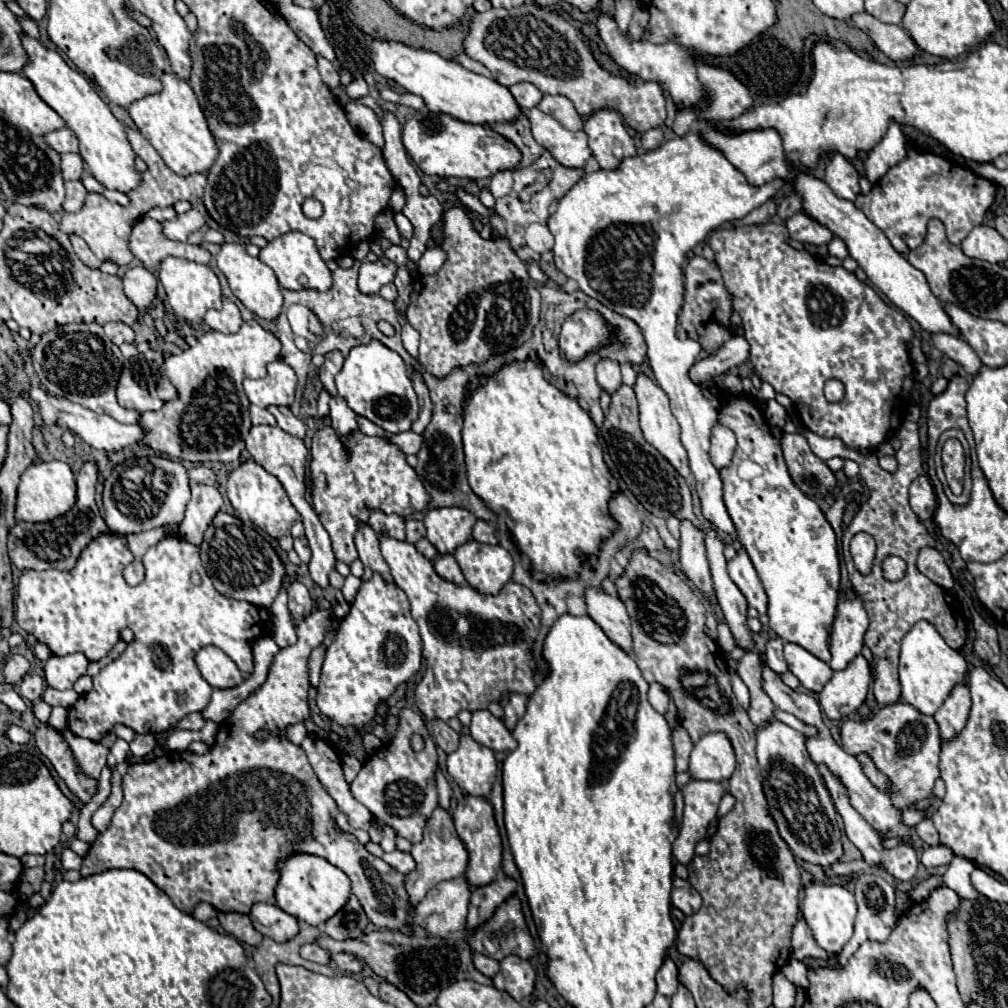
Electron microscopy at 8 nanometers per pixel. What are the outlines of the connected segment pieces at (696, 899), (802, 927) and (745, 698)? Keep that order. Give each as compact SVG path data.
M675 877L673 881L673 891L671 891L671 901L677 909L681 909L685 915L693 915L701 907L701 895L691 887L689 881L683 881Z
M803 919L793 929L793 953L791 953L791 957L793 959L799 959L799 961L803 961L807 957L829 959L827 951L823 951L815 943L815 939L813 939L813 935L811 935L811 931L809 931L809 927L807 927L807 923Z
M731 671L731 681L733 681L733 691L737 695L737 701L747 711L749 709L749 689L747 689L747 685L741 681L741 677L735 671Z

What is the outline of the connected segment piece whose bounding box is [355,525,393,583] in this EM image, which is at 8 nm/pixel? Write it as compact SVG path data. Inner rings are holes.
M365 525L365 527L361 527L357 531L355 545L357 545L359 559L363 561L363 565L367 565L375 573L383 575L385 583L393 583L391 571L389 571L389 567L387 567L387 563L385 563L385 559L381 555L381 549L379 549L379 537L377 537L377 533L369 525Z

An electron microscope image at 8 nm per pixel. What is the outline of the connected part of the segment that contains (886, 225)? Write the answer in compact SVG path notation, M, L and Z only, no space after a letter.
M907 145L907 157L893 165L879 181L879 187L867 197L857 197L855 205L873 221L891 241L891 245L907 255L911 249L919 247L927 233L927 223L931 219L941 219L947 229L947 239L951 243L961 243L973 227L981 225L987 209L993 205L997 195L995 183L973 175L971 169L953 167L947 159L923 153Z

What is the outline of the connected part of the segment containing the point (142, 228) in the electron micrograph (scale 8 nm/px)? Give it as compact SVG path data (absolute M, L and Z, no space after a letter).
M147 217L135 223L129 237L129 249L135 255L135 259L139 259L147 269L155 269L169 255L203 265L207 265L211 259L209 251L201 249L201 245L189 245L163 237L161 225L155 219Z

